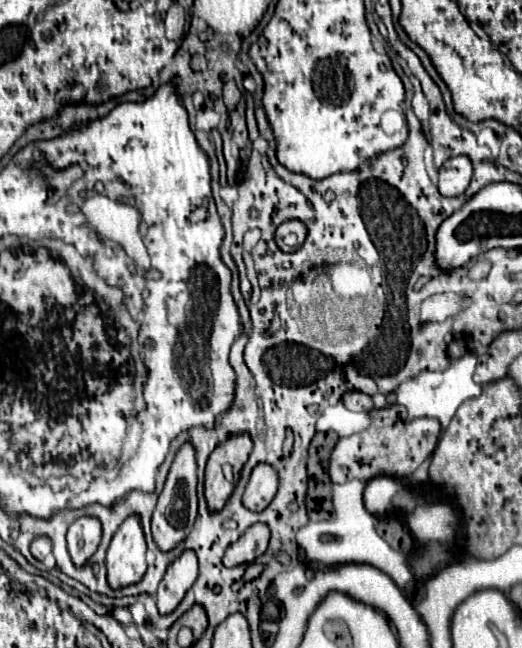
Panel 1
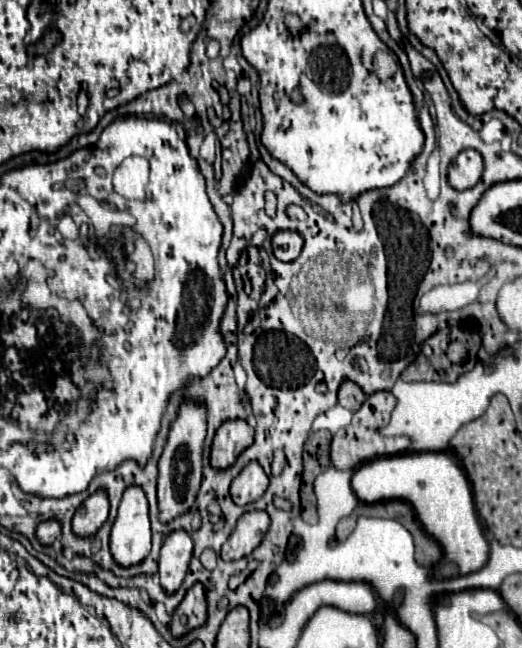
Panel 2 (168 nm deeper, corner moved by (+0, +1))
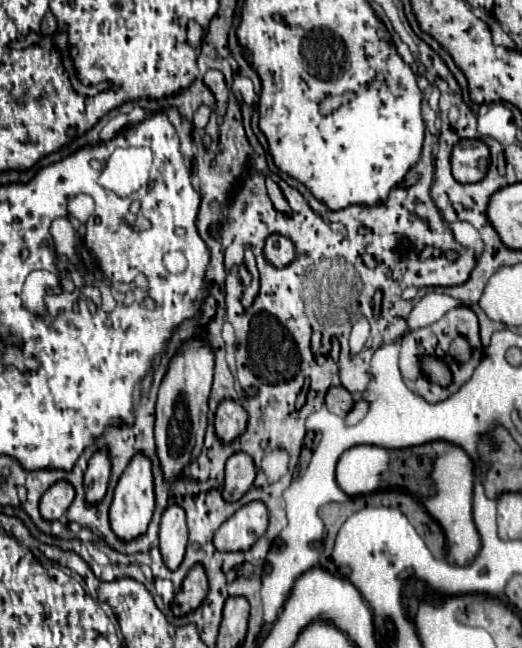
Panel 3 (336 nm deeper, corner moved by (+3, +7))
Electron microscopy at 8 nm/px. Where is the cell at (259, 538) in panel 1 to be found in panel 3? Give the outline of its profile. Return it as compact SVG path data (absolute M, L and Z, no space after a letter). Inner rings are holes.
M249 502L241 506L215 532L213 544L221 552L249 550L267 530L269 512L263 502Z

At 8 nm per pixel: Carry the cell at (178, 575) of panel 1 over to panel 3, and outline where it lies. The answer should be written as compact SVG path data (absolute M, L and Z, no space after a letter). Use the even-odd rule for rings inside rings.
M173 504L163 512L161 528L159 528L159 548L163 562L169 570L179 568L185 556L185 546L187 546L185 512L181 506Z

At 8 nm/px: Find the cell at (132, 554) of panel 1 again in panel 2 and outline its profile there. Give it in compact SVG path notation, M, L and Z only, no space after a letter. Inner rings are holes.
M128 486L110 532L110 552L120 566L142 562L150 552L148 500L140 486Z

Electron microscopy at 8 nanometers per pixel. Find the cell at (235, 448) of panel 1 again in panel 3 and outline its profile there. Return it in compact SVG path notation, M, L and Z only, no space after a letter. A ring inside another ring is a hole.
M223 400L215 414L215 434L223 444L231 444L247 428L247 412L235 400Z

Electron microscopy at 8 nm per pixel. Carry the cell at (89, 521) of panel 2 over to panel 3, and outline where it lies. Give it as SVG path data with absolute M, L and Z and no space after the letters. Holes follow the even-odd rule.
M95 452L89 460L89 468L85 472L85 500L89 504L99 504L107 492L111 464L105 452Z

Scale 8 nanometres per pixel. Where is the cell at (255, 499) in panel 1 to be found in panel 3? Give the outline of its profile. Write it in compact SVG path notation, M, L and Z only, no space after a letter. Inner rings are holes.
M237 452L227 460L225 466L225 484L223 484L223 498L227 502L237 502L255 480L255 464L253 458L245 452Z

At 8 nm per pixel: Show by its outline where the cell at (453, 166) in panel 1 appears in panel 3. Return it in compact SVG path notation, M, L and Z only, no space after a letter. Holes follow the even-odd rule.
M459 140L451 154L451 170L457 182L479 182L489 166L489 148L481 140Z

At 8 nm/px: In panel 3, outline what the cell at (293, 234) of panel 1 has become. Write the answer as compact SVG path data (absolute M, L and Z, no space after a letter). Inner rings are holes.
M271 234L265 242L263 252L265 252L265 258L277 268L287 266L295 258L295 246L291 238L281 236L281 234Z

